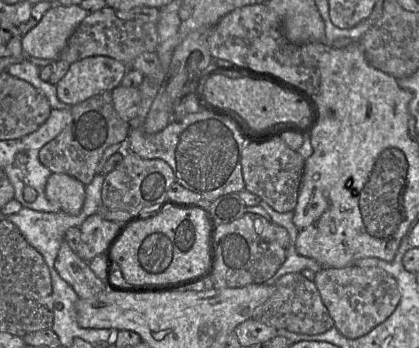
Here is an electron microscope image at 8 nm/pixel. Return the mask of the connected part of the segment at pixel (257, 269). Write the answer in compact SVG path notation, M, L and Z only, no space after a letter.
M246 212L239 219L219 224L215 232L215 267L207 285L223 289L265 283L284 263L288 245L289 233L284 227L255 213Z

